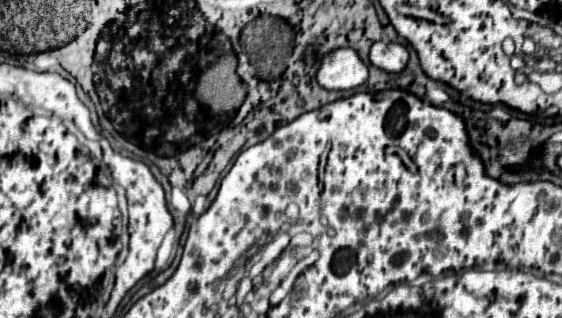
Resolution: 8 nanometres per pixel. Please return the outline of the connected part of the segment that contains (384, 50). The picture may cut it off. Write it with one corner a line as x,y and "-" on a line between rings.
373,42
369,52
371,64
385,72
401,72
409,60
409,52
399,42

